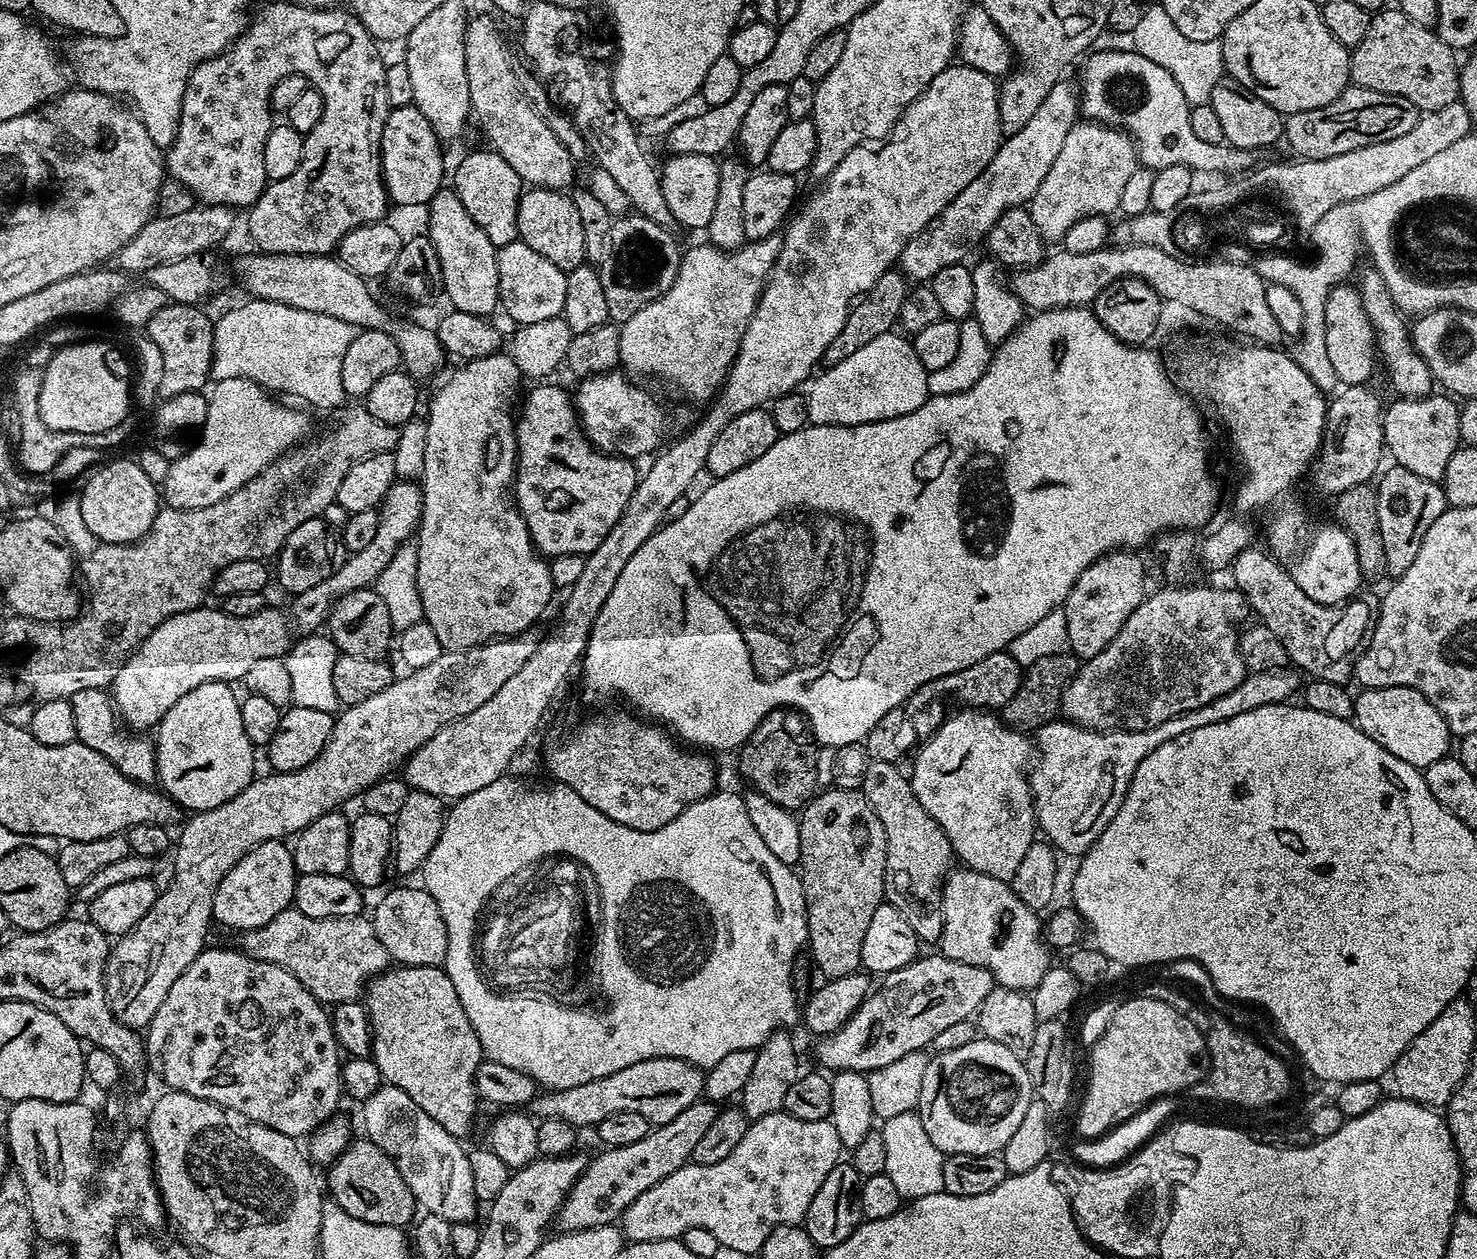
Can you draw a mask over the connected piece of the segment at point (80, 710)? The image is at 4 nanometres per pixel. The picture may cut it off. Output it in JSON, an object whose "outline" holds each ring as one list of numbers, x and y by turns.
{"outline":[[105,689,78,690,78,694,74,694,70,699,74,710,76,740,79,743,90,746,90,750,98,750,98,754,115,762,116,768,122,770,122,774,126,774,131,780,137,780,139,784,151,785,157,779,155,743,144,734,123,736,122,733,116,732,118,713,110,703,109,693]]}

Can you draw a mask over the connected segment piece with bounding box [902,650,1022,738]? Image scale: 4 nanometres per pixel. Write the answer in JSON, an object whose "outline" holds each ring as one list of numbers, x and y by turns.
{"outline":[[1005,650,986,654,982,662,974,662,974,666,966,666,966,670,958,670,949,676,926,682,910,694,902,707,914,726,914,734,918,738,927,738,934,735,940,725,949,715,950,708,946,705,953,700,956,706,964,710,1002,710,1014,694,1020,689,1022,665,1012,656,1011,651]]}

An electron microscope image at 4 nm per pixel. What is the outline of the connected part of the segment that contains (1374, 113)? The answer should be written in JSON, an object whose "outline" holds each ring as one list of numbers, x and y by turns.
{"outline":[[1349,86,1342,94,1338,94,1338,98,1334,98,1334,102,1318,110,1287,113,1282,140,1283,143,1288,143,1289,150,1293,152,1291,155,1301,160,1334,158,1335,155,1345,154,1346,151,1356,150,1358,147,1401,137,1402,134,1409,133,1414,128,1421,115,1420,109,1414,106,1414,102,1406,102,1406,98,1398,98,1394,94,1382,94,1378,90]]}

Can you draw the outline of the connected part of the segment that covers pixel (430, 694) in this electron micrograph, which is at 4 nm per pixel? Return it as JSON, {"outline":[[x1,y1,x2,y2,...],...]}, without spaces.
{"outline":[[529,630,521,632,519,636,505,636,499,640,489,640,486,644,468,648,454,648,444,650,441,655,434,659,428,666,422,666,421,669,409,671,401,678,393,679,390,686,386,686,386,690,373,694,371,698,366,698,366,702,358,702,357,704,349,704,336,716,336,725,330,734,330,738,326,742,326,746,322,750,322,754,318,754,318,758,314,758,314,762,310,762,310,766,302,766,302,770,294,770,293,772,272,772,268,776,261,775,259,778,253,779,251,784,247,784,234,799,230,802,222,802,222,806,214,806,214,810,206,810,205,812,191,813,183,821,184,829,180,832,180,841,175,841,174,852,176,848,176,858,171,861,174,878,172,885,168,889,161,891,157,895,154,906,150,906,150,910,146,914,146,918,142,918,142,922,138,922,138,926,134,926,132,931,127,932,125,936,119,937,111,945,108,953,108,965,104,967,104,989,108,995,108,1005,110,1010,118,1018,118,1022,122,1022,126,1026,137,1030,147,1029,148,1023,154,1018,154,1014,158,1014,158,1006,162,1006,162,1002,166,1002,166,994,170,994,170,986,174,986,174,982,178,982,178,978,183,974,194,962,194,958,198,958,198,954,204,951,208,936,208,924,213,923,212,907,214,906,214,894,218,890,218,882,222,882,222,878,226,878,226,874,230,874,230,870,235,864,243,858,247,852,254,846,258,846,264,840,284,840,285,838,295,837,306,826,310,826,310,822,314,822,314,818,318,818,322,814,339,809,340,804,347,802,351,796,359,797,370,786,374,786,374,782,384,779,385,776,395,773,397,769,403,765,404,761,412,756,422,745,430,742,430,738,434,738,434,734,438,734,438,730,443,724,449,724,451,720,456,720,459,716,470,714,470,710,478,710,478,706,482,706,482,702,486,702,486,698,494,698,494,694,498,694,498,690,502,690,502,682,506,682,514,674,518,674,518,670,522,670,522,662,526,662,536,649,538,636,535,631]]}

